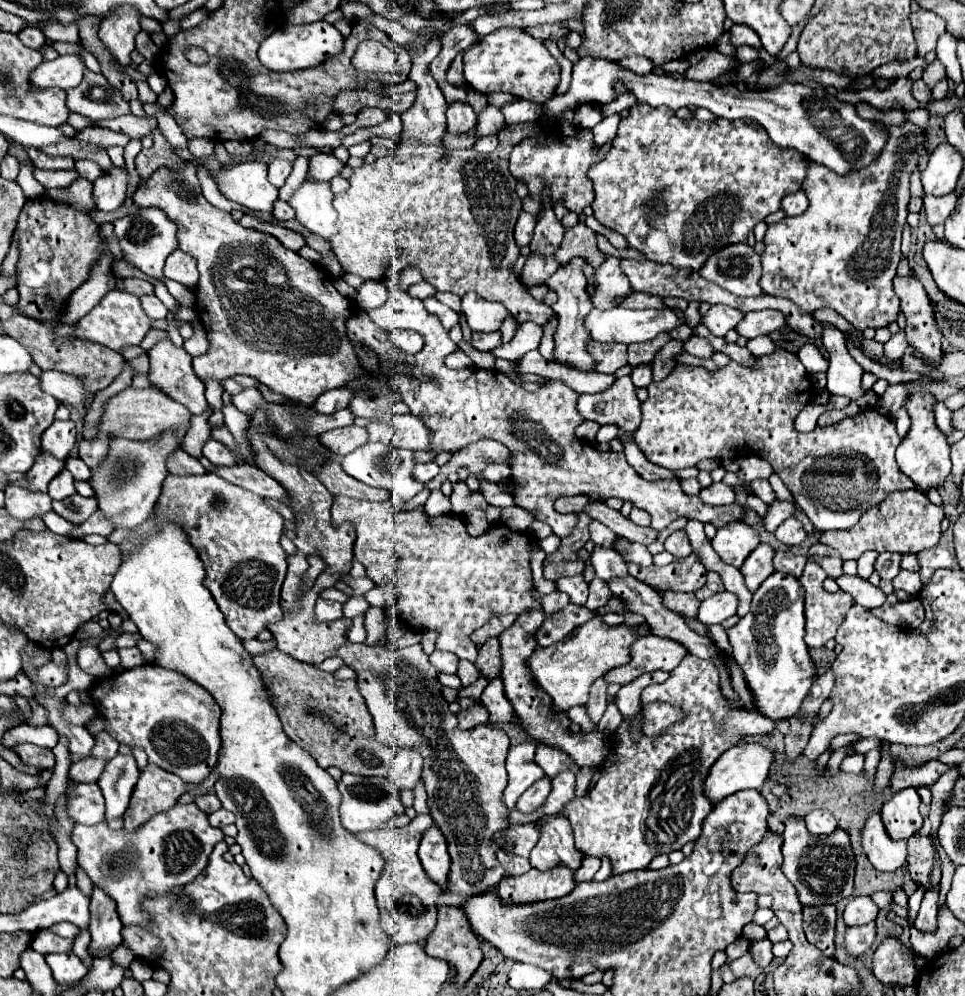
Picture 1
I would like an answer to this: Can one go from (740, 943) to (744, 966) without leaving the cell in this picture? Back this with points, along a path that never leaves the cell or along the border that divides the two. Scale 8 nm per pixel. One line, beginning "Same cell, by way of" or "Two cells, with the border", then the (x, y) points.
Two cells, with the border (729, 967), (734, 960), (741, 958), (749, 949), (751, 949)

